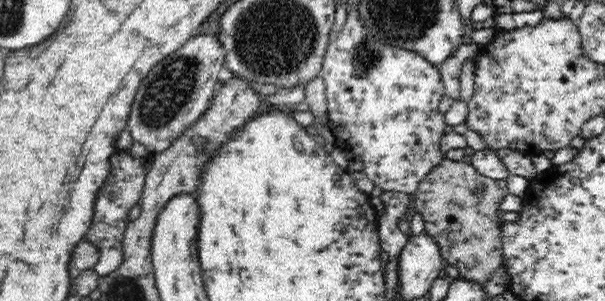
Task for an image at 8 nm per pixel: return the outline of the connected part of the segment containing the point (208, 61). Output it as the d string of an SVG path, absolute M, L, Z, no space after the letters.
M194 32L183 47L155 65L137 90L126 125L134 142L145 146L149 153L160 154L167 150L207 111L218 79L224 75L225 56L226 49L217 35Z

